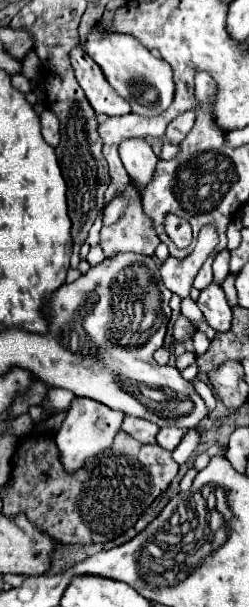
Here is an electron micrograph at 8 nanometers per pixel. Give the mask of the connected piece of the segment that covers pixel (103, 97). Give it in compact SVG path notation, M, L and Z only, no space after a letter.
M80 45L70 51L70 63L80 87L86 93L86 99L96 113L106 113L108 117L130 113L130 103L110 89L110 83L102 77L102 69L98 69L98 65L84 53Z

